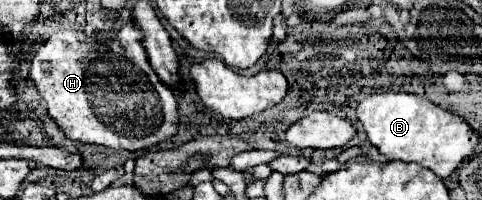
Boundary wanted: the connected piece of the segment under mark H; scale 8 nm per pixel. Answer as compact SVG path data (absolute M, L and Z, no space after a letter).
M129 20L113 38L109 38L109 32L85 36L85 32L77 30L57 30L41 42L33 56L29 78L45 98L49 116L63 128L67 138L87 144L101 144L113 150L145 150L177 132L179 114L175 96L151 68L145 48L141 46L141 38L143 34L137 22Z

